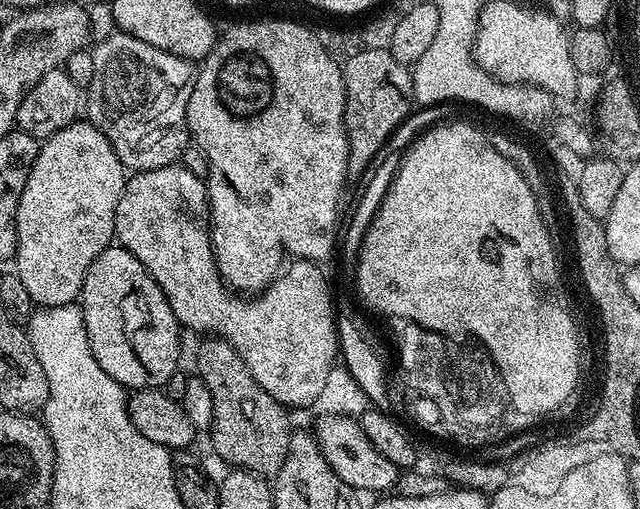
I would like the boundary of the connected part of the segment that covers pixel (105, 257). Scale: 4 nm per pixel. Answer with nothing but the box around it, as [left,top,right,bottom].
[79,244,182,391]

